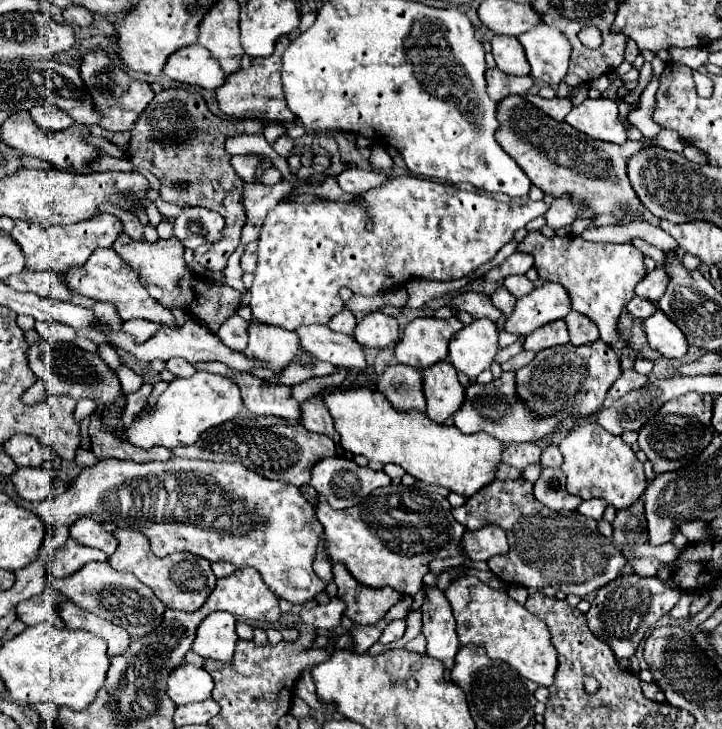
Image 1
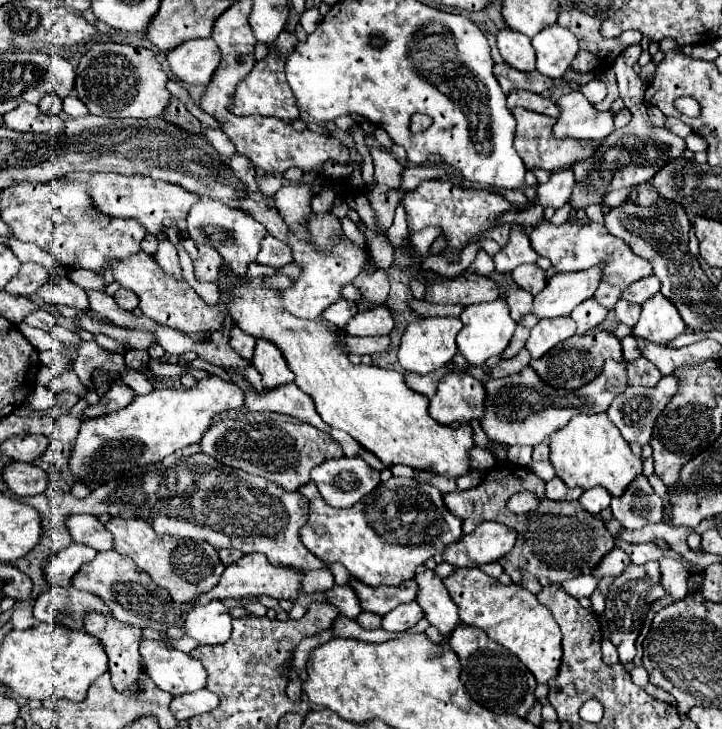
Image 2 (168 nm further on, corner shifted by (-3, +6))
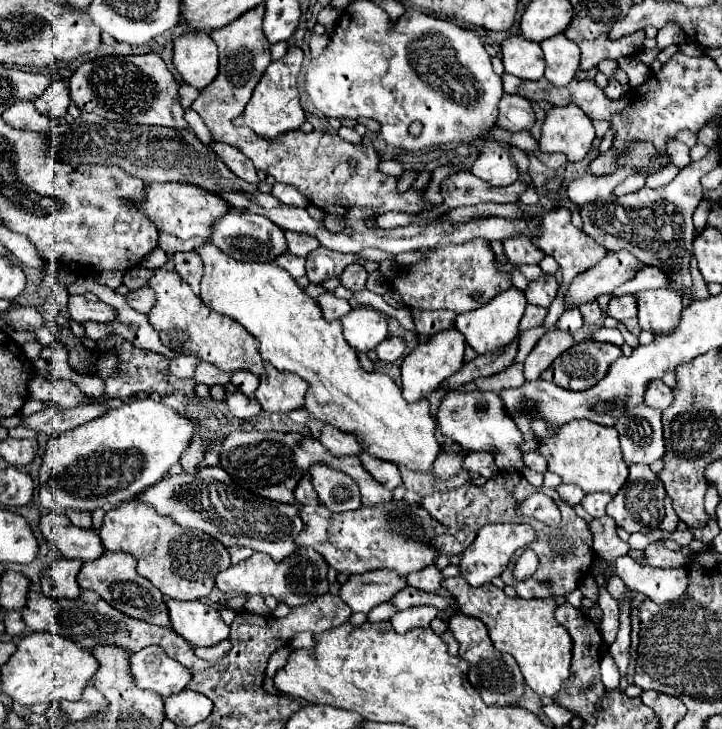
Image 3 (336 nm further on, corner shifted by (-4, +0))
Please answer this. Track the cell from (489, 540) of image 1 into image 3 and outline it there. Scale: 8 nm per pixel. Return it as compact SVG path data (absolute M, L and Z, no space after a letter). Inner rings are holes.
M510 523L486 525L478 531L474 543L462 553L460 573L472 587L484 585L488 581L492 581L494 577L500 577L502 571L506 569L508 561L516 553L516 549L526 547L530 541L534 541L534 529L530 525L510 525Z

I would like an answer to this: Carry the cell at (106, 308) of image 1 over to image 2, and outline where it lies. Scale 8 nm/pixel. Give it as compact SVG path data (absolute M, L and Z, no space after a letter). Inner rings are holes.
M123 287L113 295L113 299L115 299L115 301L119 303L119 307L121 307L121 309L125 309L125 311L133 311L133 309L139 305L137 295L135 295L133 291L123 289Z

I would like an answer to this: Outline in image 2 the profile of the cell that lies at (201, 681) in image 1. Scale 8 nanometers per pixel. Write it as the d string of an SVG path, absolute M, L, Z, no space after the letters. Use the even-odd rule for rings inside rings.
M143 639L139 653L151 681L171 695L193 693L207 683L205 667L187 653L165 645L163 639Z

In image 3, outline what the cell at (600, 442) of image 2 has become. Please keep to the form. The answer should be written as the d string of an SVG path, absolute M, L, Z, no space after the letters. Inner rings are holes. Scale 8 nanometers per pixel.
M538 419L532 421L532 429L538 433L538 439L544 439L538 451L546 457L548 471L556 473L562 479L562 483L574 483L584 493L606 491L610 495L616 495L628 479L628 463L622 457L618 433L614 427L582 419L570 421L564 427L560 427L556 435L550 435L548 423Z

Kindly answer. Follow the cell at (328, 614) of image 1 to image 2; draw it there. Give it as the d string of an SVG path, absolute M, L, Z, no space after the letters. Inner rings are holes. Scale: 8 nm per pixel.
M335 585L335 587L331 587L327 591L327 601L337 605L339 613L349 617L349 619L355 619L361 613L359 599L357 599L353 587L349 587L349 585Z

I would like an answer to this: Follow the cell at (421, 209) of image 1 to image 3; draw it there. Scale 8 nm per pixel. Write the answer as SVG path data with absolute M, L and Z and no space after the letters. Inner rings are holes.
M620 167L620 169L616 169L616 173L612 173L608 177L592 177L590 173L576 175L564 187L566 199L572 201L574 205L582 207L582 205L588 205L588 203L592 203L596 199L610 197L612 195L612 189L618 183L622 183L628 175L632 175L634 171L636 169L632 169L632 167Z

